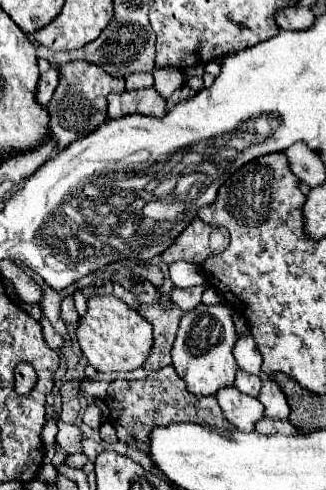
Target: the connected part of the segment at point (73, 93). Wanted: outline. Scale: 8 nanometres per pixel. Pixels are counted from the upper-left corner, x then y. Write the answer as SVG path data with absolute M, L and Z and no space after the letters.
M72 61L68 65L58 67L58 73L60 73L60 81L48 105L48 115L50 115L50 131L58 147L64 149L72 141L92 133L98 125L102 125L108 119L106 97L110 93L120 93L124 89L124 79L104 73L104 69L88 61Z

